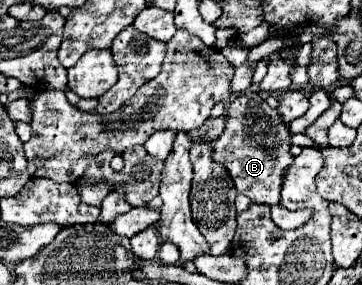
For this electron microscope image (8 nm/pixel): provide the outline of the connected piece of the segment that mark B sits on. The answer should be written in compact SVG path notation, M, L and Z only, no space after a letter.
M258 91L242 93L236 97L226 111L226 129L214 143L214 159L224 163L238 193L250 197L254 203L268 203L272 207L272 221L282 229L296 229L304 225L312 213L288 211L278 207L280 179L292 163L290 153L290 131L276 119L276 111L260 97Z

